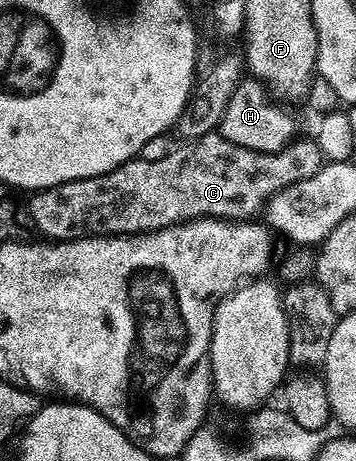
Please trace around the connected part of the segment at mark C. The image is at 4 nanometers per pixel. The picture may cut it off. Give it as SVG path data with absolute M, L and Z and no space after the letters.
M220 132L205 134L199 138L187 141L186 146L178 146L175 150L167 152L163 158L146 158L147 156L135 156L129 162L120 164L116 168L112 168L108 172L104 172L100 176L92 176L91 178L81 178L80 180L72 180L65 182L59 186L53 186L47 190L40 190L29 195L30 198L30 218L34 221L34 226L39 230L41 237L46 240L56 242L70 242L74 238L84 238L87 236L125 236L128 234L149 234L152 230L163 230L169 226L179 226L182 222L194 222L197 218L220 218L223 220L254 220L265 211L267 202L277 196L281 190L288 188L292 184L296 184L300 180L308 180L308 176L312 176L324 164L324 159L317 141L301 142L295 140L289 146L285 146L280 152L256 152L252 148L244 148L240 144L232 144L232 140L228 140Z

